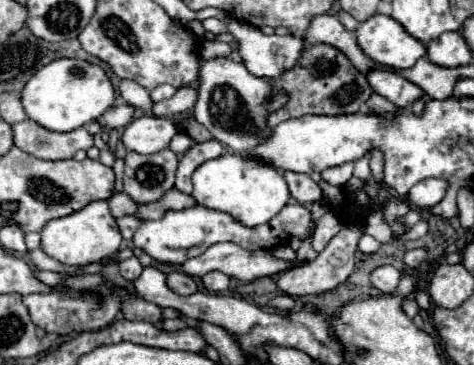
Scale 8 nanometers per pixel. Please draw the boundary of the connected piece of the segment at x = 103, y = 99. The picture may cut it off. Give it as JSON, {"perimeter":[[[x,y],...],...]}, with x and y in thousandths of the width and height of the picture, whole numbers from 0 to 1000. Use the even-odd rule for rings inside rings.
{"perimeter":[[[124,159],[74,197],[44,252],[49,301],[61,329],[108,356],[108,362],[150,362],[192,329],[205,329],[243,279],[243,247],[226,203],[179,164]]]}

